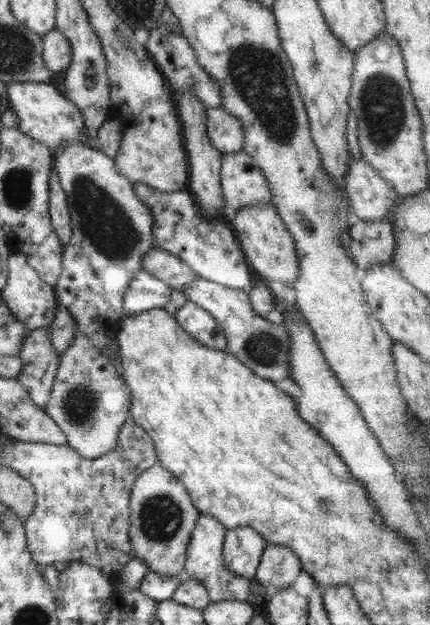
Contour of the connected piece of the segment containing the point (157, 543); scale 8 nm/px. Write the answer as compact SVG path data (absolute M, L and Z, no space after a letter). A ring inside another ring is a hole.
M157 462L135 479L134 487L130 490L129 506L128 535L135 558L140 558L148 565L149 570L161 575L161 577L167 578L183 574L191 531L200 515L186 491L185 485Z

